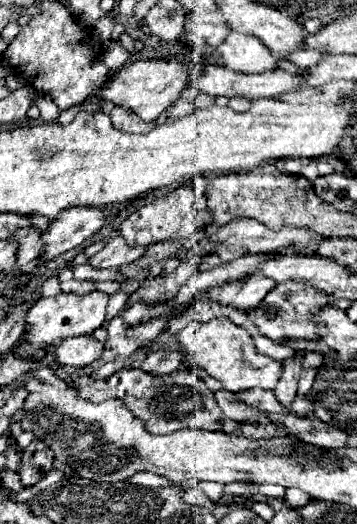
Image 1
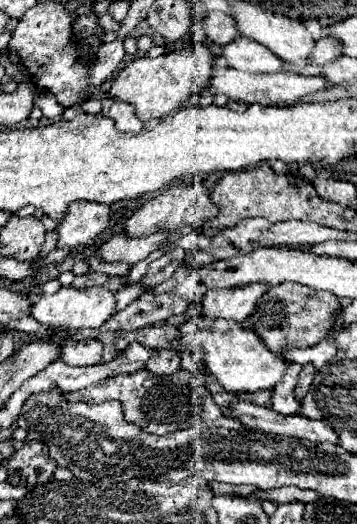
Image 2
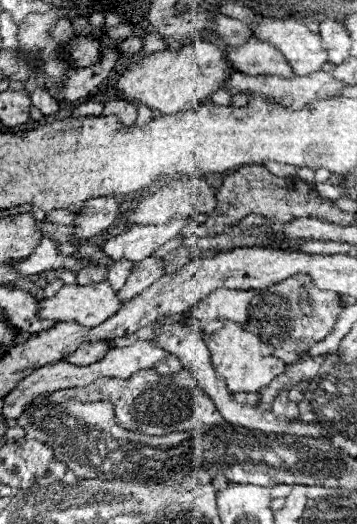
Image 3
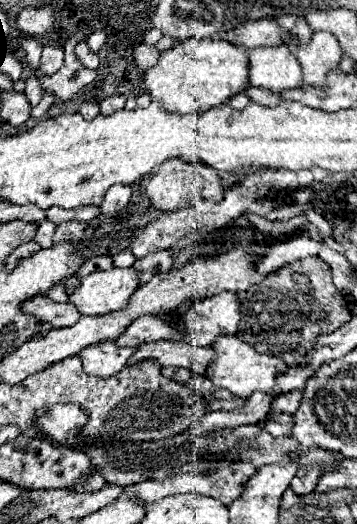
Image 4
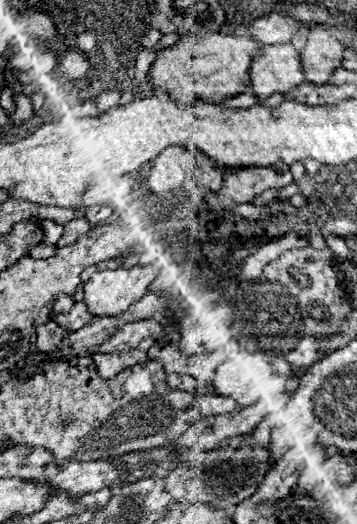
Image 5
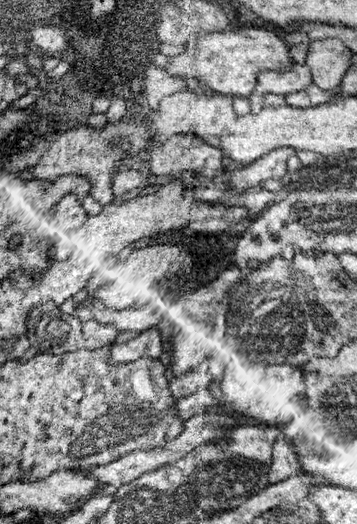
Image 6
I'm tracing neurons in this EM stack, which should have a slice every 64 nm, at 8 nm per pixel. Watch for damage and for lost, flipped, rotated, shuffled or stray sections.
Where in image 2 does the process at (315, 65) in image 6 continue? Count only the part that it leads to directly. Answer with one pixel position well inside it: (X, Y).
(289, 39)

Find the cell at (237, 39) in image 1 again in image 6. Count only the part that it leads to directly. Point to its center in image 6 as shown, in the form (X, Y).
(271, 81)

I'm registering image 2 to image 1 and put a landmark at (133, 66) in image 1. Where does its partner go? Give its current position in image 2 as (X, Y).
(133, 66)

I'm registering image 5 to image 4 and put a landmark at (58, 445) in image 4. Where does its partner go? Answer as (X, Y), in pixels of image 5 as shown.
(61, 450)

